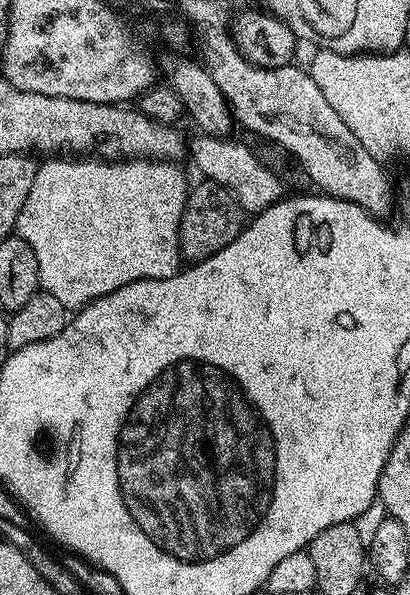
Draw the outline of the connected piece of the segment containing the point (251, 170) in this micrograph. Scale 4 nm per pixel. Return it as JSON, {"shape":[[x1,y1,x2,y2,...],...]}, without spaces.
{"shape":[[197,134,193,141,191,139,188,141,187,156,188,159,193,159,194,166,205,175,202,177,206,181,226,188,241,203,246,213,256,214,262,212,263,209,270,208,276,200,282,199,283,185,280,178,275,174,271,174,271,170,267,170,267,166,263,166,263,162,259,162,259,158,255,158,255,154,249,149,248,143,236,144,233,138]]}

